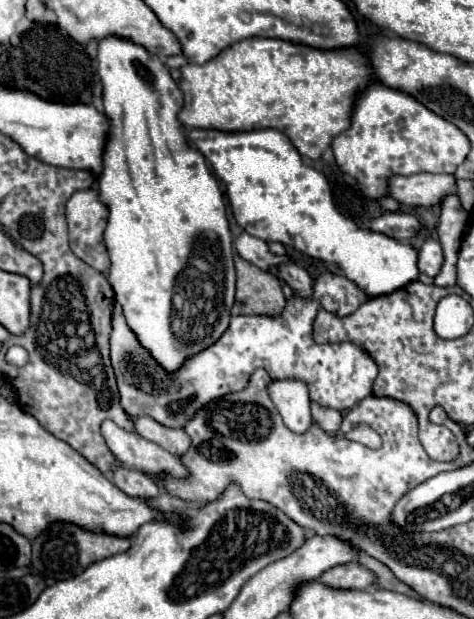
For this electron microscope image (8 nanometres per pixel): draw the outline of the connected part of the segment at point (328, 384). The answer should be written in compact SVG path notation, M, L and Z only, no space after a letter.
M330 271L319 273L313 281L311 297L293 293L277 317L271 315L237 315L231 319L223 337L185 361L181 371L167 375L157 361L139 345L135 333L127 327L121 307L115 303L111 361L117 375L121 407L129 417L153 417L157 423L173 429L183 429L185 421L209 401L245 389L251 373L263 367L273 379L297 379L309 389L309 399L327 409L345 411L371 395L371 385L377 377L375 361L355 343L317 345L311 337L317 309L323 307L341 317L353 313L369 297L345 276Z

